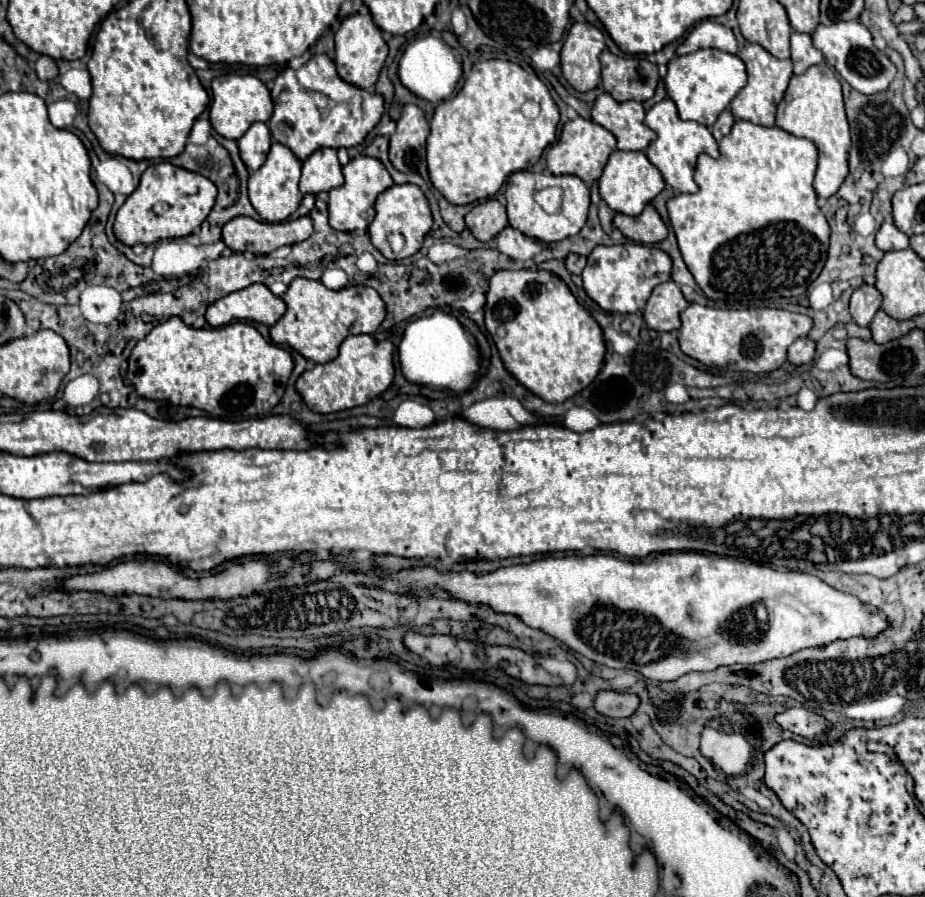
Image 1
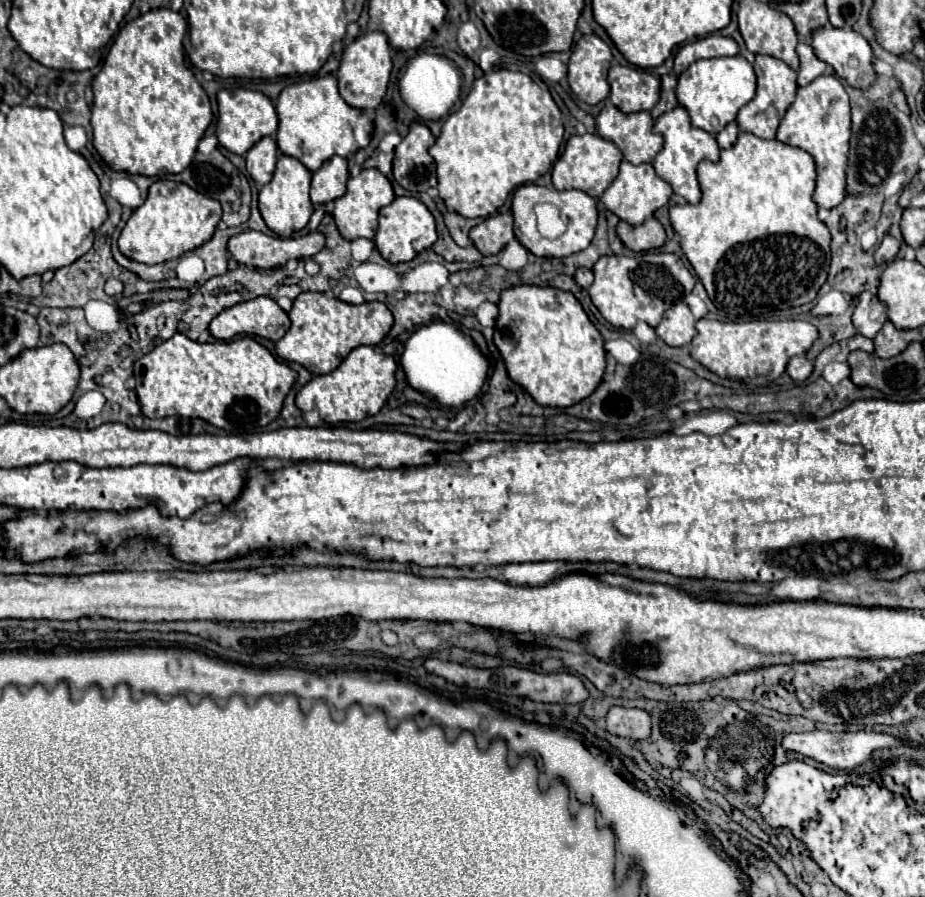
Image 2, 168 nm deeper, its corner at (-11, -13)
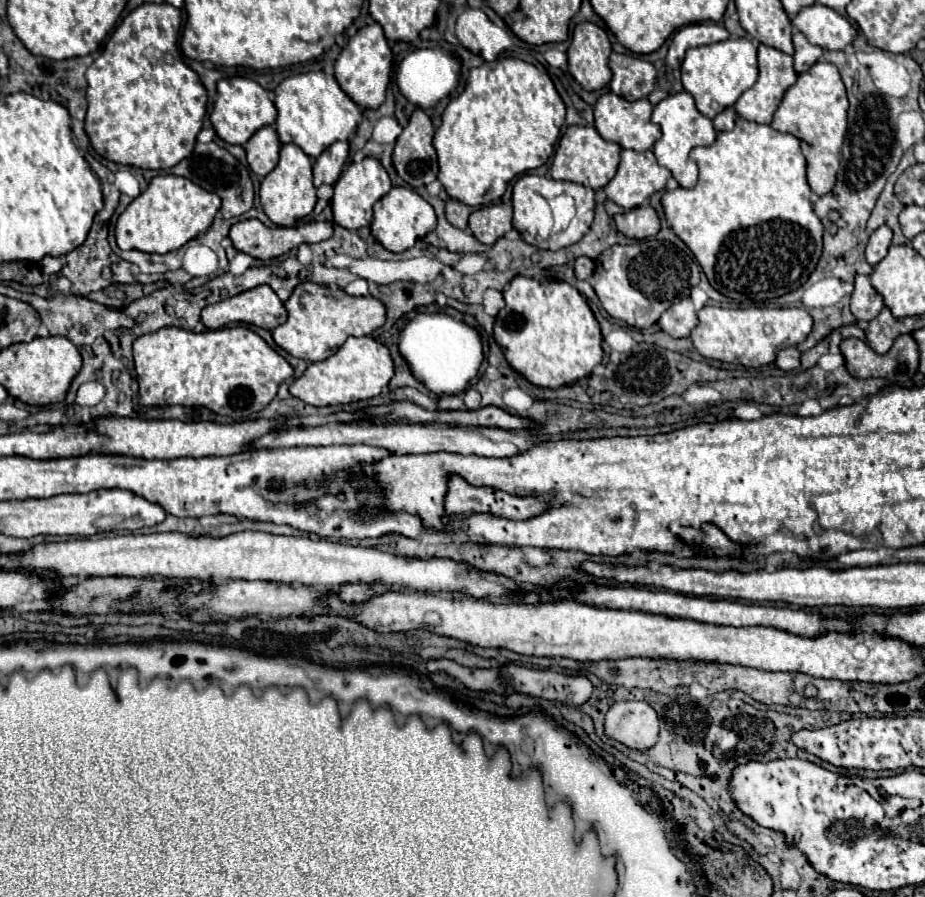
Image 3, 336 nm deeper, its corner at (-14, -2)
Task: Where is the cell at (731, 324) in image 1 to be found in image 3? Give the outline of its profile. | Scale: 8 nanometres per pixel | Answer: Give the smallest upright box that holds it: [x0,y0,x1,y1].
[691,307,813,368]

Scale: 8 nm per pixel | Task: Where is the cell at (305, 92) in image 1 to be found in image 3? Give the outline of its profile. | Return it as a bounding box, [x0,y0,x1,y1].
[275,71,363,157]

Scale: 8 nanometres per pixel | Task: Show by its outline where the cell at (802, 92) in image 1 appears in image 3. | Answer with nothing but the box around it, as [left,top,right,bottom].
[771,61,849,195]

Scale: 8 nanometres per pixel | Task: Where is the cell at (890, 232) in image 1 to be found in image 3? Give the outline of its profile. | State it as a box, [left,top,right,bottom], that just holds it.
[865,225,893,265]

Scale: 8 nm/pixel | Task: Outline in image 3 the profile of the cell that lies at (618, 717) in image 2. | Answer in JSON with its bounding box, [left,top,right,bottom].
[605,701,659,751]

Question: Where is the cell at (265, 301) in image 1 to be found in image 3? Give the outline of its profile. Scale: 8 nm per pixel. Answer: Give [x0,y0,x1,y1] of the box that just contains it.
[201,285,287,329]

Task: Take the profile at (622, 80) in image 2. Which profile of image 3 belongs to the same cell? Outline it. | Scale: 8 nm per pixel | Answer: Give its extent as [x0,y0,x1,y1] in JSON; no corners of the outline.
[609,53,655,101]

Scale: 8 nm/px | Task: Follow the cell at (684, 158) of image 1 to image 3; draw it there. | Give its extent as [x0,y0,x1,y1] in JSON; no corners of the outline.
[651,91,717,189]

